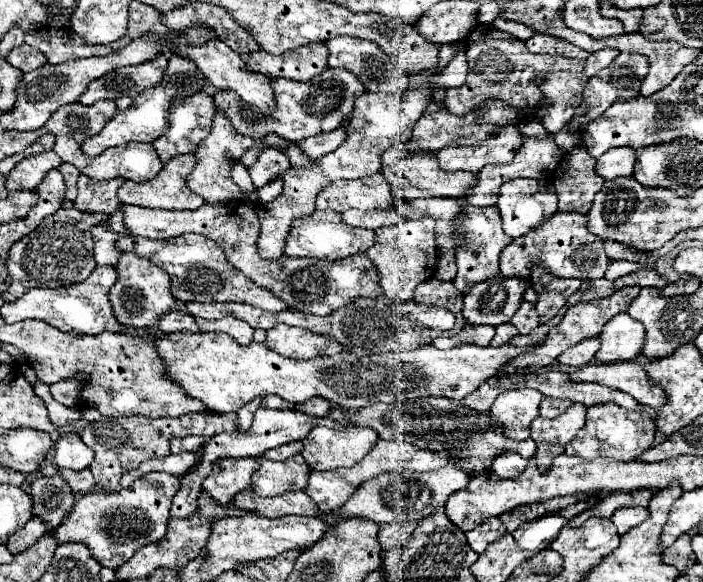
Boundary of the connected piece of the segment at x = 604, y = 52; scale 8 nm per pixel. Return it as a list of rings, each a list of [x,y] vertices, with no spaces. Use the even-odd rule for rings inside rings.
[[[602,48],[602,50],[594,52],[594,54],[590,54],[586,58],[586,66],[584,66],[584,80],[588,80],[590,76],[594,76],[598,70],[606,68],[618,54],[620,52],[614,50],[614,48]]]

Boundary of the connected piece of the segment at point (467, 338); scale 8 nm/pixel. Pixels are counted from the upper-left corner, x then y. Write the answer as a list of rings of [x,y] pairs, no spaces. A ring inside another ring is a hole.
[[[466,326],[458,336],[454,338],[436,338],[434,346],[436,348],[452,348],[462,342],[472,342],[478,346],[488,346],[490,340],[494,338],[494,328],[492,326]]]

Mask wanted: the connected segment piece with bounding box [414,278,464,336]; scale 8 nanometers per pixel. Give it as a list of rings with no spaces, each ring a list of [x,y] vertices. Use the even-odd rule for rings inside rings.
[[[430,278],[418,286],[418,296],[414,298],[418,304],[426,306],[438,306],[454,312],[456,324],[450,332],[444,332],[444,336],[454,336],[464,328],[464,318],[462,318],[462,294],[454,288],[452,282],[440,282],[436,278]]]

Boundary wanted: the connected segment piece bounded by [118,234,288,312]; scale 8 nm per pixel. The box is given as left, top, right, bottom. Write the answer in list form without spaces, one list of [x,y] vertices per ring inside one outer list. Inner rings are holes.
[[[184,234],[174,240],[146,240],[124,236],[118,240],[122,252],[134,252],[142,258],[152,260],[156,266],[166,270],[172,280],[172,296],[182,302],[244,302],[268,312],[286,310],[286,302],[274,296],[270,290],[256,286],[250,278],[238,272],[224,256],[224,252],[212,240],[198,234]]]

